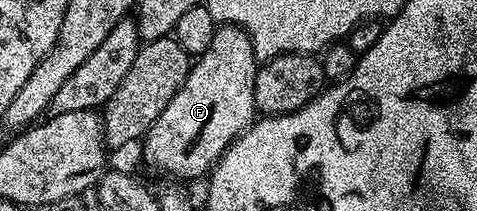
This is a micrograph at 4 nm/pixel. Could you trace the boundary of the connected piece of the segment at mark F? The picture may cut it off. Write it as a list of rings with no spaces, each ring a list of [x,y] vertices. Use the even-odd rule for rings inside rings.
[[[230,25],[216,26],[209,49],[192,62],[185,85],[177,89],[177,97],[165,105],[165,113],[157,117],[142,140],[148,165],[155,171],[164,171],[175,181],[202,180],[230,143],[256,118],[253,97],[256,70],[257,60],[247,32]]]

